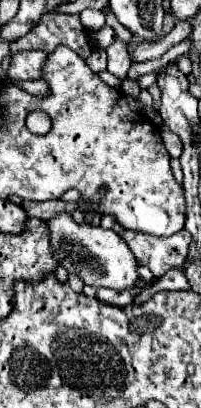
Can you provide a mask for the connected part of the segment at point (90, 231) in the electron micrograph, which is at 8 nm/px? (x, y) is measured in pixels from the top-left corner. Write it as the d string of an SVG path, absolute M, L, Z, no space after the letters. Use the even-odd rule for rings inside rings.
M57 213L47 221L49 225L49 241L53 259L67 269L67 273L75 273L81 277L85 285L95 289L109 287L115 291L129 291L139 285L139 263L131 253L129 245L111 229L103 229L101 225L77 223L69 213Z

